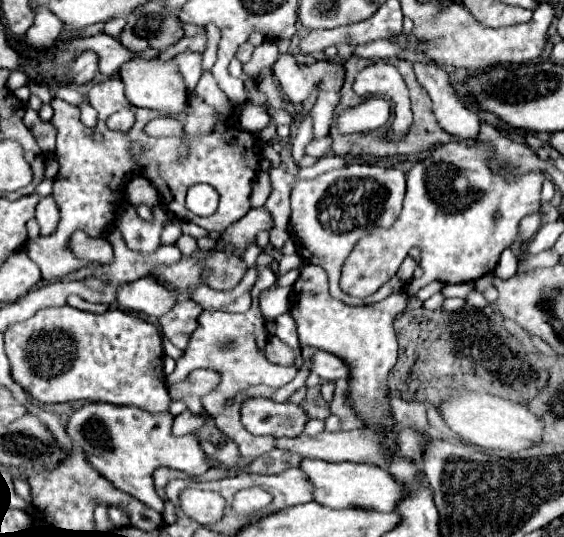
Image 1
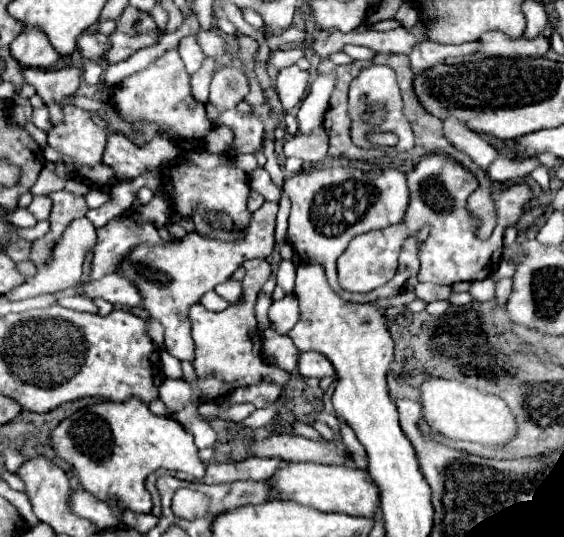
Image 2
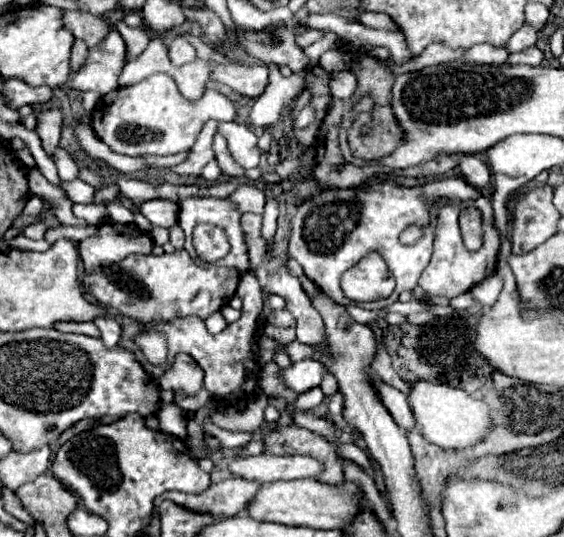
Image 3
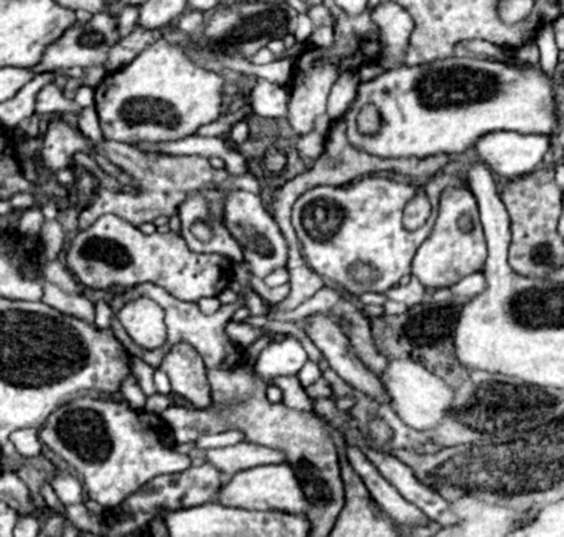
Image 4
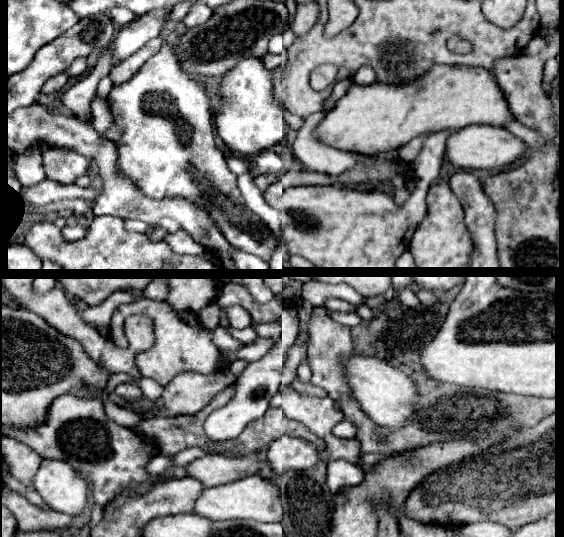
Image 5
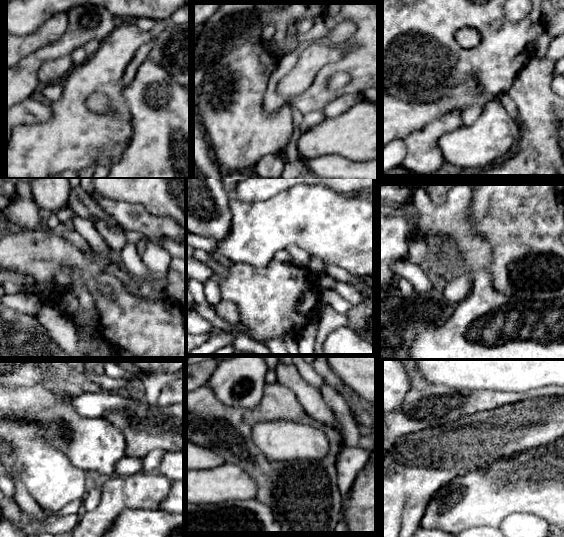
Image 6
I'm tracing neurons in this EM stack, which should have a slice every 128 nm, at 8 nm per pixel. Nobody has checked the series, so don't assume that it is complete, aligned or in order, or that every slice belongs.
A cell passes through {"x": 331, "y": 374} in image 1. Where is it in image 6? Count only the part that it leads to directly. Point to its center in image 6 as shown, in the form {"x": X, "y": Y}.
{"x": 240, "y": 383}

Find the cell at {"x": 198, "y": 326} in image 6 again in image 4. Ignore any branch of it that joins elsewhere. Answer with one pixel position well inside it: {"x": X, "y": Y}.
{"x": 243, "y": 334}

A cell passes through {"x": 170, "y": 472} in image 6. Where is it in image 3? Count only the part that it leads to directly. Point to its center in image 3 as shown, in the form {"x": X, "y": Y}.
{"x": 265, "y": 468}

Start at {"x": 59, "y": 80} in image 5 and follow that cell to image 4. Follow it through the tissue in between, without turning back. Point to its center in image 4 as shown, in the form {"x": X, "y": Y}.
{"x": 51, "y": 100}

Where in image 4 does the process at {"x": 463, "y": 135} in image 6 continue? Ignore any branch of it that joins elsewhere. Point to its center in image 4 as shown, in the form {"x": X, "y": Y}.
{"x": 509, "y": 155}

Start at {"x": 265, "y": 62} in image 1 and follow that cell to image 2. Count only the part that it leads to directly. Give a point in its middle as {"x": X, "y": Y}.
{"x": 222, "y": 98}

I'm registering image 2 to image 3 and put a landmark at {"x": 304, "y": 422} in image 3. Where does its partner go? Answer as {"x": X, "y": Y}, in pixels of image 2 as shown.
{"x": 298, "y": 407}

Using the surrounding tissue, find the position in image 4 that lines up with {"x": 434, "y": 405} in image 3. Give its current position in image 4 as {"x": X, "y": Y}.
{"x": 429, "y": 395}

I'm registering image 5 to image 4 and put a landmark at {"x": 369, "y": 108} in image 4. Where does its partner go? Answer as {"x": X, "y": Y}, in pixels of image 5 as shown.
{"x": 364, "y": 106}

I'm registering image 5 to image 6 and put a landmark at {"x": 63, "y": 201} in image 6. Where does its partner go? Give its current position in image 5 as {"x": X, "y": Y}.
{"x": 75, "y": 203}

